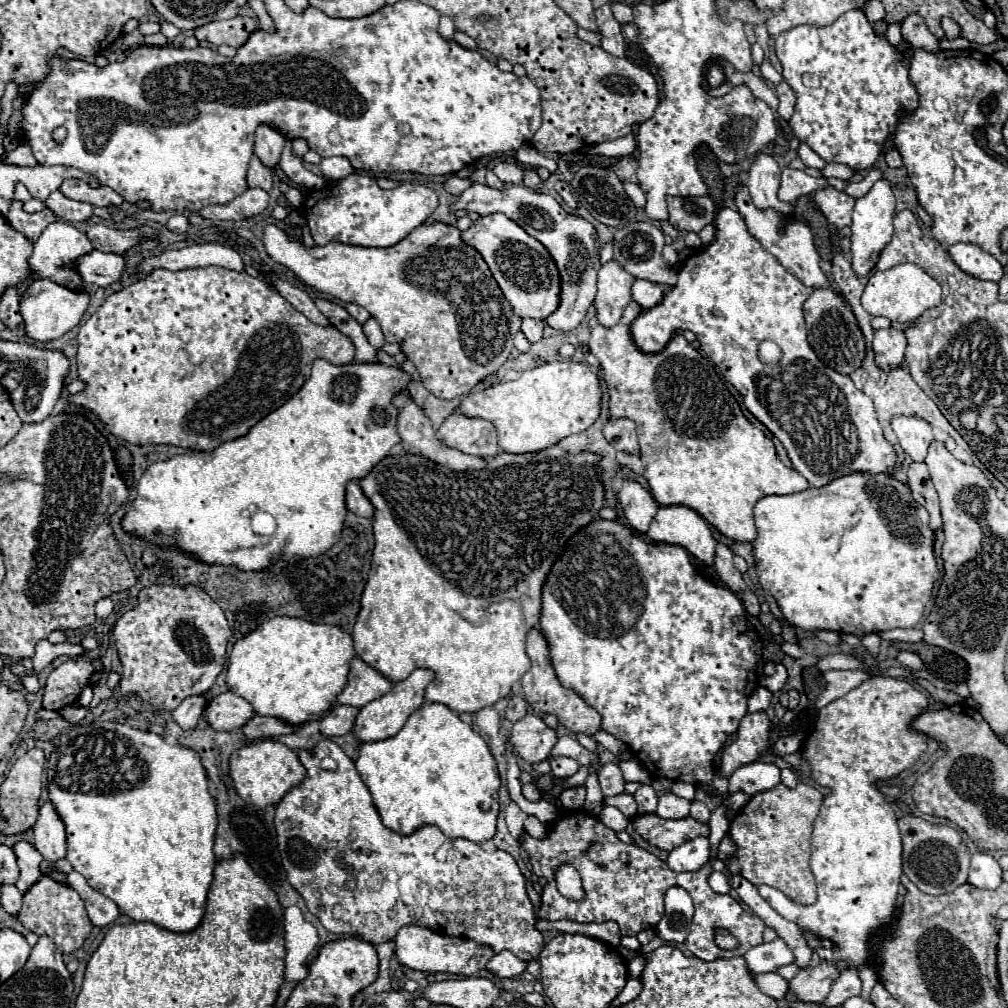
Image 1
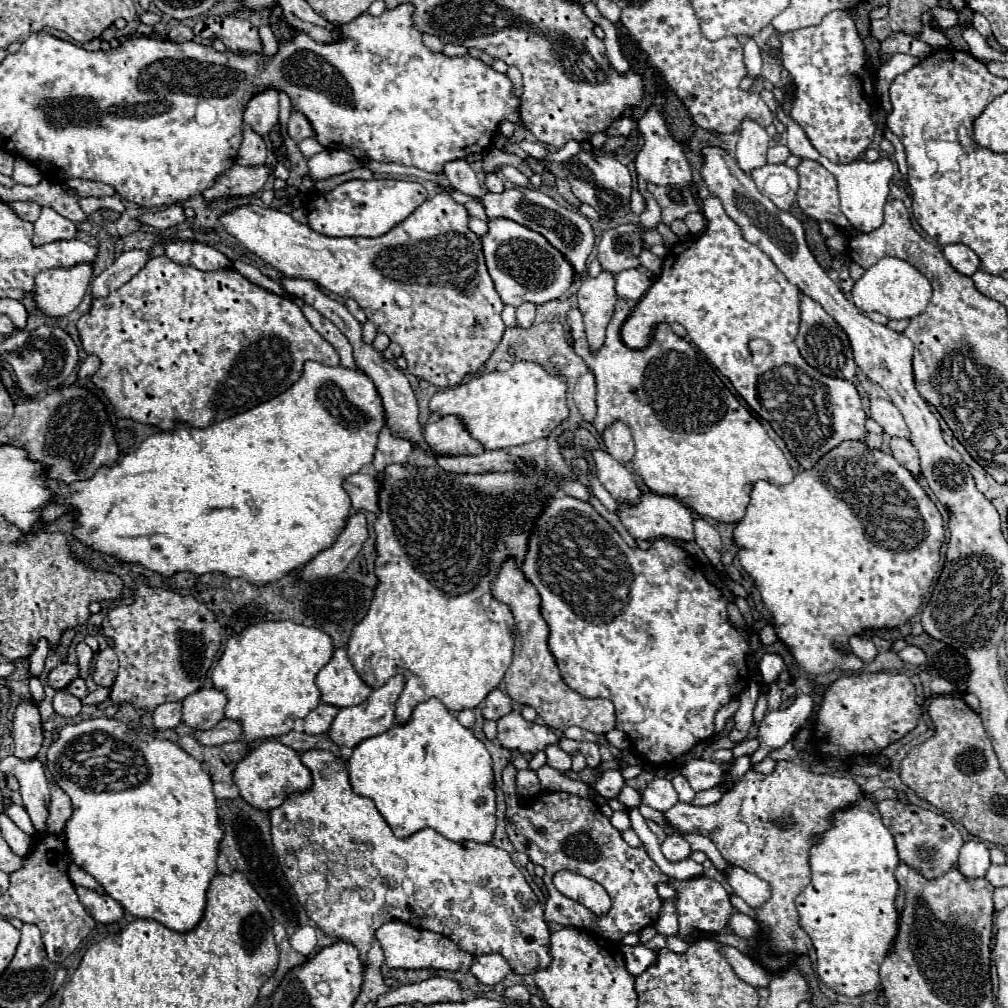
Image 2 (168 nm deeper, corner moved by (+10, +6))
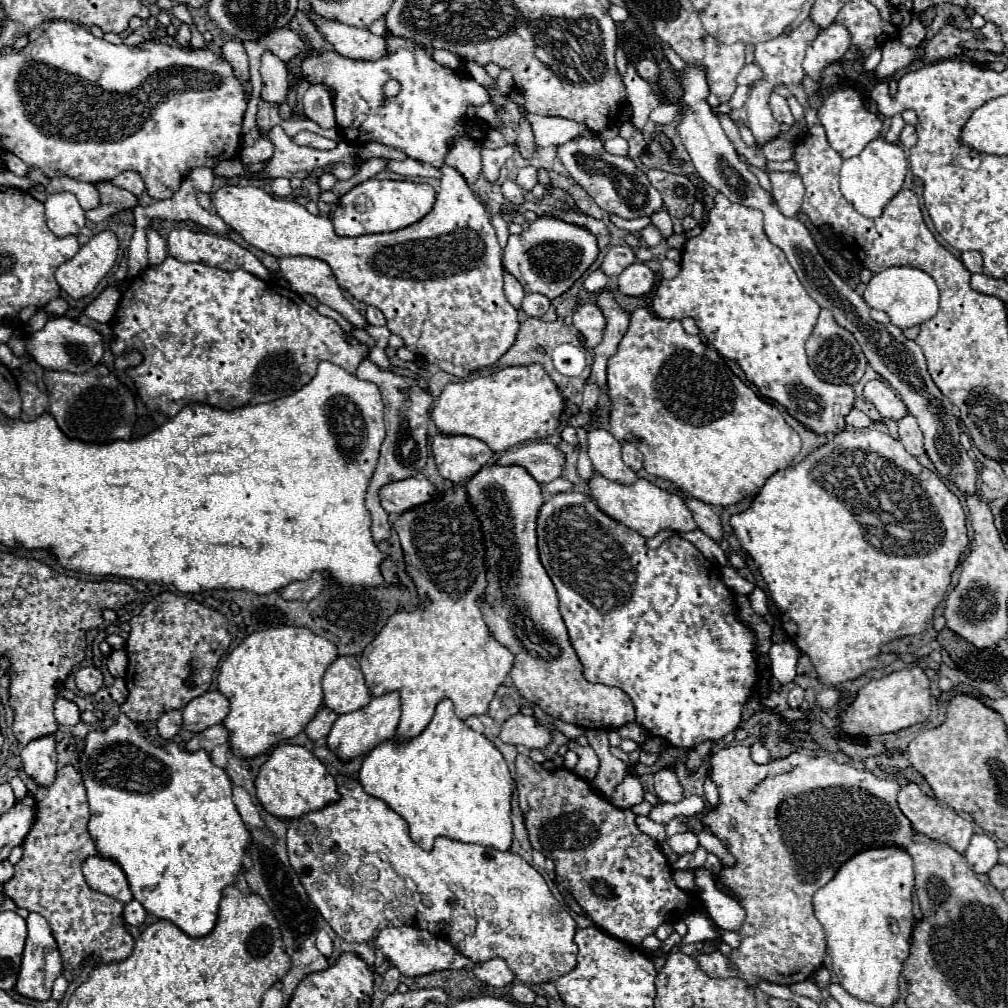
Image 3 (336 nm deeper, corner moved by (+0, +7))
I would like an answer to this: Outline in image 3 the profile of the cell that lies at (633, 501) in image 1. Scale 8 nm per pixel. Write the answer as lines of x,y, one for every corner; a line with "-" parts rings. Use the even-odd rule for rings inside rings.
594,429
588,433
588,455
594,471
604,475
606,479
622,485
636,483
638,475
622,461
620,441
616,441
610,431

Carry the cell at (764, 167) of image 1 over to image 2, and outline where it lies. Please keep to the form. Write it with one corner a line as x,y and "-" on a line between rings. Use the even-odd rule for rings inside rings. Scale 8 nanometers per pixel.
746,118
740,126
740,140
736,146
736,162
738,166
750,174
750,170
766,164
766,150
770,146
770,138
766,130
754,120

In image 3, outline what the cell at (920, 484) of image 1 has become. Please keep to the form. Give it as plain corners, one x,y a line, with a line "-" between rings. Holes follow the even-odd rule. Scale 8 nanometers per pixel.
908,415
908,417
900,419
898,427
900,427
900,443
904,445
904,449
914,457
924,455
926,453
924,439
922,439
922,431
920,431
916,419
912,415

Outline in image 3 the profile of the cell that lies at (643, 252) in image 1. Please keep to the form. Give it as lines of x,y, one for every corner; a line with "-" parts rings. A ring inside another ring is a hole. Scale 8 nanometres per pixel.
618,245
618,247
610,247
610,251
606,253
604,261
602,261
602,271
608,277
618,277
628,265
632,265
636,261
632,247
628,245

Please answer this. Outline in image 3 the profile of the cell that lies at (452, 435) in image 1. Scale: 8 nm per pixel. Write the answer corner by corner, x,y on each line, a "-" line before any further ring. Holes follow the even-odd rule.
444,433
434,437
432,453
440,475
452,483
462,483
470,475
478,473
494,455
492,449
480,439

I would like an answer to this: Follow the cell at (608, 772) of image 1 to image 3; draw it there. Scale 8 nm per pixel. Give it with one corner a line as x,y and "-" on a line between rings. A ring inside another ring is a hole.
626,775
624,781
612,793
612,805
628,809
636,803
642,803
642,785
634,775

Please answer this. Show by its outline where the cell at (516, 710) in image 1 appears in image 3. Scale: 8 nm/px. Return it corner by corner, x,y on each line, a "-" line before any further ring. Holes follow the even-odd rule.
500,685
492,703
490,703
490,711
488,715
494,719
494,721
506,721
508,717
516,715
520,711
520,693
514,689
514,687
506,687
506,685

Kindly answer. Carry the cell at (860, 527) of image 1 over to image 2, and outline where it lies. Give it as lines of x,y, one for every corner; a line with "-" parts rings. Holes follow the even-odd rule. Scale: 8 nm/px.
844,440
836,448
832,448
828,454
824,454
812,468
798,472
790,484
776,486
766,480
758,480
754,484
752,500
746,508
746,516
734,528
734,542
738,546
738,558
742,568
752,576
756,588
760,590
762,602
774,616
774,628
778,638
790,648
792,656
804,668
806,678
814,680
816,676
828,674
832,670
852,670
852,672
862,670
864,662
854,654
838,654
838,650
834,648
836,642
840,642
842,646
848,646
850,636
858,636
866,630
878,630
878,628
900,628
900,626
906,626
910,618
918,614
918,608
922,604
922,594
930,590
930,584
936,572
940,570
940,548
944,544
944,520
936,504
932,502
932,498
926,494
926,490
916,482
916,478
906,468
902,468
894,460
894,456
882,450
870,450
864,442
858,442
858,440
-
870,506
874,512
870,510
-
866,524
874,524
872,536
868,536
870,532

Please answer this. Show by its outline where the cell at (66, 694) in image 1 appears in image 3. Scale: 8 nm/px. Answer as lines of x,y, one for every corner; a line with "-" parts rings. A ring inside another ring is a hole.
84,667
74,675
74,681
80,691
92,695
102,687
102,673
96,667

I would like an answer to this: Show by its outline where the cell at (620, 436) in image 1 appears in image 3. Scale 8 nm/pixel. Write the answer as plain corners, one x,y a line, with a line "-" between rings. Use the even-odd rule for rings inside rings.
624,441
622,443
622,459
632,471
640,471
642,469
642,455
640,455
640,451
638,451
634,441

